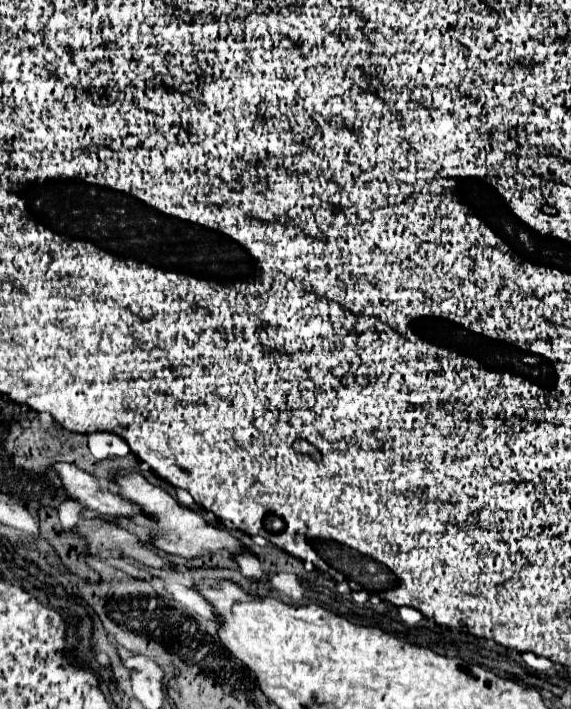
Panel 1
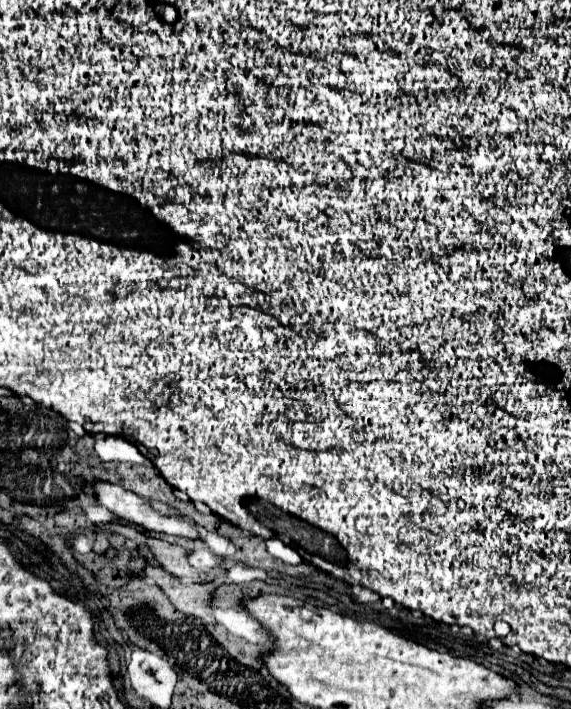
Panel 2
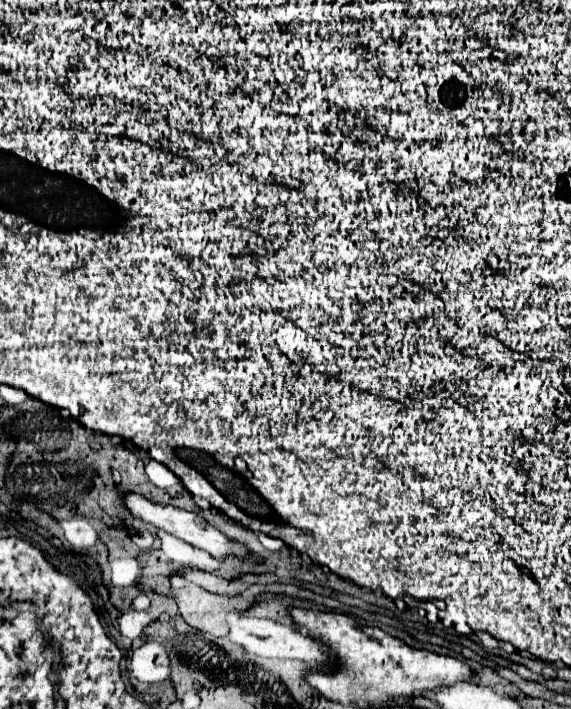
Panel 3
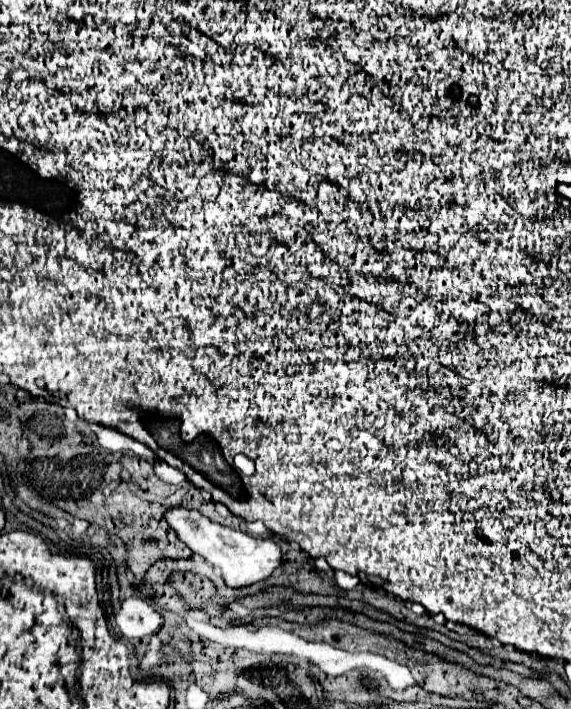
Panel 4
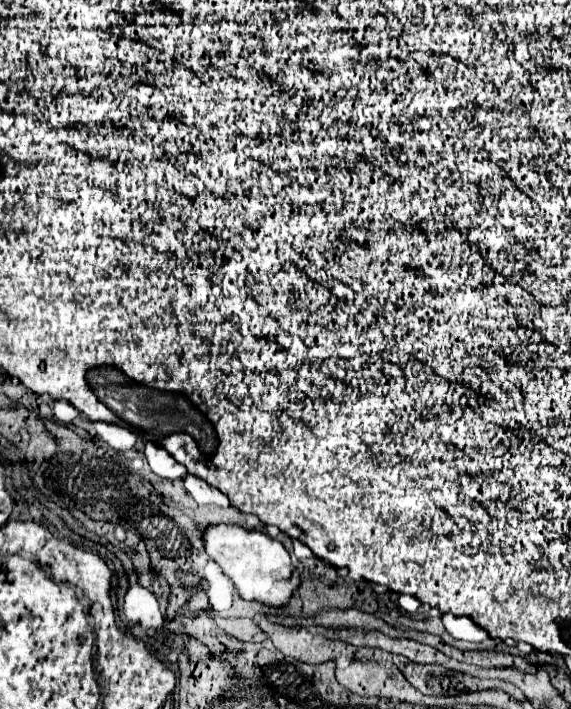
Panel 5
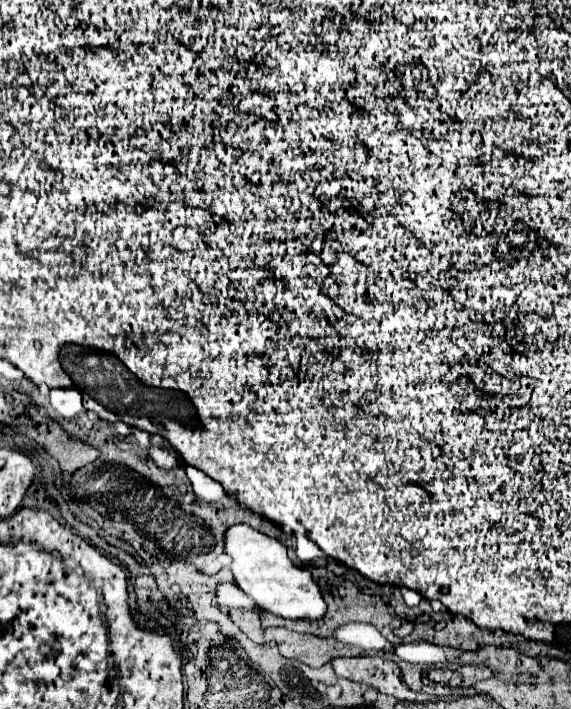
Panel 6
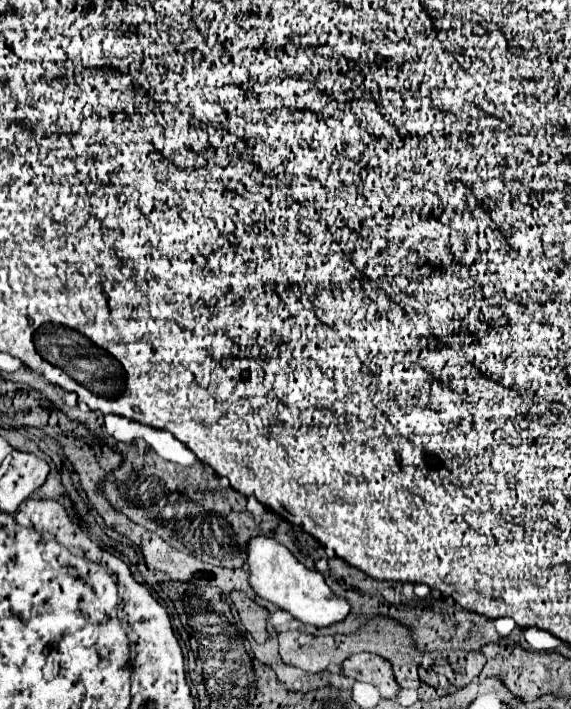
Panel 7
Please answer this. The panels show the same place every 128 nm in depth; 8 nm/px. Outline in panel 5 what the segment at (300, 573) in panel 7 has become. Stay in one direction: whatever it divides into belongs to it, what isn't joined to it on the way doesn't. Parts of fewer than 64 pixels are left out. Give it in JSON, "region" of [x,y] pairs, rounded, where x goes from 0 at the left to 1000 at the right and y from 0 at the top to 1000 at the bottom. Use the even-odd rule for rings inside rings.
{"region":[[[375,739],[357,745],[354,762],[364,784],[385,795],[385,801],[410,821],[417,838],[427,846],[452,846],[459,852],[487,858],[508,846],[508,841],[525,824],[525,812],[522,807],[515,807],[501,773],[462,750],[431,748],[424,742],[403,739]]]}

